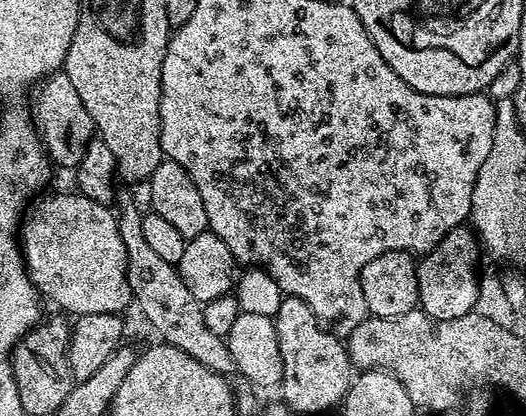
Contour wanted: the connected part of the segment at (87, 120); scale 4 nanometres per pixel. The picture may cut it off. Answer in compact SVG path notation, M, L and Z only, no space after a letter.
M64 70L54 71L38 87L41 88L33 95L33 107L37 110L35 126L45 144L45 154L56 166L58 163L61 167L75 169L82 161L88 143L95 137L91 113L83 109L83 101L79 101L79 93L75 93L71 77L67 77Z

